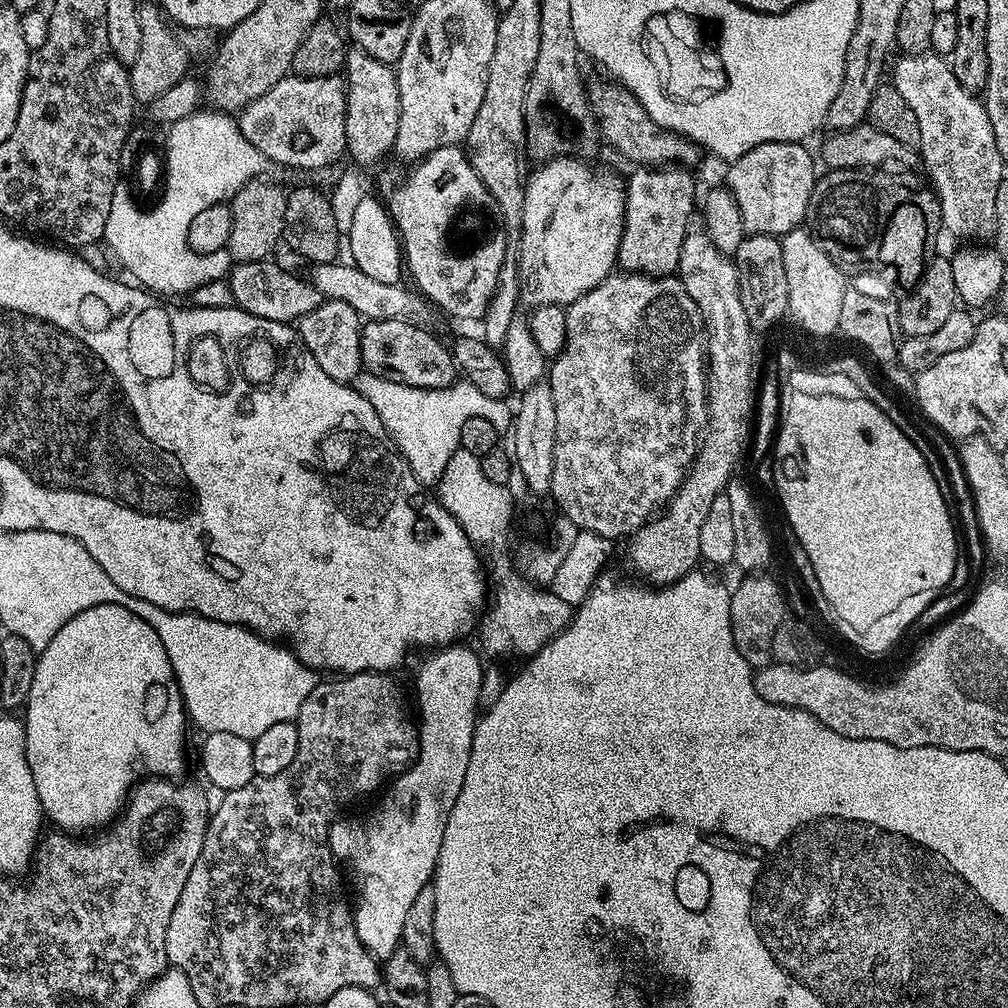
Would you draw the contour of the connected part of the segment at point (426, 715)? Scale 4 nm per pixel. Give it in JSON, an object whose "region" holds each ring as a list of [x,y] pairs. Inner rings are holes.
{"region":[[[463,643],[438,648],[427,653],[416,672],[416,700],[420,703],[418,731],[420,734],[420,754],[412,767],[400,773],[387,785],[383,793],[384,801],[369,814],[365,820],[332,821],[328,830],[328,845],[333,856],[345,869],[352,871],[352,880],[356,883],[356,896],[352,921],[356,927],[362,946],[371,956],[384,962],[394,950],[401,947],[402,925],[406,923],[406,913],[418,895],[418,890],[429,887],[433,879],[438,854],[442,850],[442,834],[446,834],[446,822],[462,782],[466,782],[466,766],[470,766],[470,746],[478,719],[476,707],[481,707],[479,691],[482,690],[482,678],[485,665]]]}

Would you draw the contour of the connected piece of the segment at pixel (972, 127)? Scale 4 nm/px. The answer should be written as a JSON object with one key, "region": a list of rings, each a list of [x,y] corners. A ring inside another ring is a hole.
{"region":[[[927,52],[899,58],[892,83],[917,115],[918,154],[939,198],[941,225],[958,238],[989,239],[996,229],[997,192],[1006,174],[1006,162],[998,152],[983,101],[958,82],[941,55]]]}

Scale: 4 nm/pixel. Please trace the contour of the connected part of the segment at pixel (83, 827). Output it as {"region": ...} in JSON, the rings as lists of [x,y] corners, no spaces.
{"region":[[[117,604],[90,606],[90,610],[82,610],[82,614],[70,618],[70,622],[66,622],[66,626],[62,626],[62,630],[58,630],[58,634],[50,638],[50,646],[39,649],[34,678],[30,685],[26,707],[22,712],[22,719],[26,738],[26,762],[30,766],[30,774],[34,774],[34,790],[38,790],[41,813],[47,819],[49,816],[56,823],[53,825],[65,832],[88,834],[111,824],[120,815],[134,785],[141,780],[183,777],[184,735],[187,734],[188,728],[190,729],[190,721],[188,713],[184,710],[180,687],[170,666],[166,646],[162,646],[162,638],[154,634],[154,626],[142,622],[142,618],[126,610],[126,606]]]}

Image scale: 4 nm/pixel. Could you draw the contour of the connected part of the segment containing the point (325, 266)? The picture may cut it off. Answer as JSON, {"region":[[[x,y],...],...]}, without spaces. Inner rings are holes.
{"region":[[[335,260],[330,263],[315,264],[311,267],[312,276],[310,282],[315,289],[327,300],[345,301],[347,305],[353,306],[356,312],[366,320],[396,320],[409,319],[420,322],[425,314],[427,305],[425,301],[415,292],[408,291],[405,285],[375,281],[358,270],[351,262],[341,263]]]}

